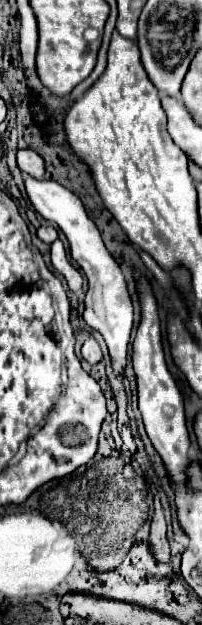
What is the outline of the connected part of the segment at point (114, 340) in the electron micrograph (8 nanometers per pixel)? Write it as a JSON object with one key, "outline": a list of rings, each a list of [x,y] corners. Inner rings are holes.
{"outline":[[[26,177],[24,179],[26,185],[26,193],[30,203],[34,205],[34,209],[50,223],[56,223],[68,243],[70,243],[70,251],[72,251],[72,259],[82,267],[82,271],[88,277],[88,291],[86,291],[86,299],[84,299],[84,321],[98,329],[108,345],[110,351],[110,359],[112,365],[118,367],[116,375],[122,377],[124,369],[126,369],[126,351],[128,351],[128,343],[130,343],[130,331],[132,331],[132,319],[134,319],[134,307],[132,307],[132,299],[130,293],[126,289],[126,281],[122,275],[122,269],[118,267],[118,263],[114,261],[114,257],[108,253],[98,227],[94,225],[94,221],[86,215],[82,201],[68,189],[64,189],[60,183],[56,181],[48,181],[48,179],[34,179],[34,177]]]}

